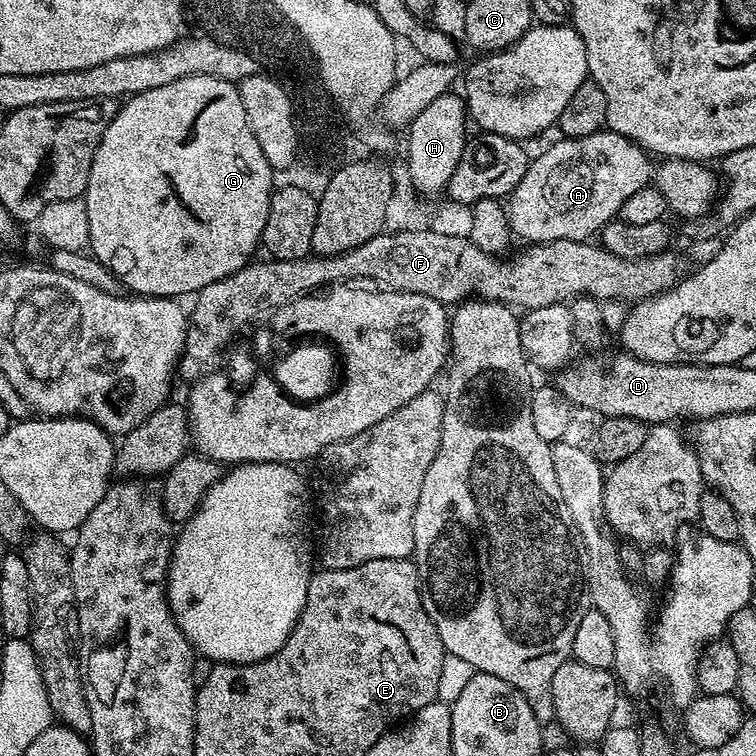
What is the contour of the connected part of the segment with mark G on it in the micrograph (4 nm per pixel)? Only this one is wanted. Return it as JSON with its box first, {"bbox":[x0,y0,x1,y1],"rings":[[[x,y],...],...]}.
{"bbox":[82,76,274,297],"rings":[[[191,76],[178,82],[170,82],[170,86],[158,86],[158,90],[146,90],[137,96],[129,96],[117,107],[116,117],[102,134],[102,142],[94,154],[90,178],[82,197],[86,206],[86,218],[90,218],[88,245],[91,255],[96,256],[102,266],[112,271],[129,293],[137,296],[191,297],[210,286],[210,282],[218,282],[244,267],[244,252],[252,252],[256,247],[261,247],[274,191],[272,176],[274,170],[270,162],[266,162],[266,154],[262,154],[262,146],[258,146],[254,130],[250,130],[250,122],[246,122],[246,110],[242,110],[240,90],[233,81],[219,80],[213,76]]]}

